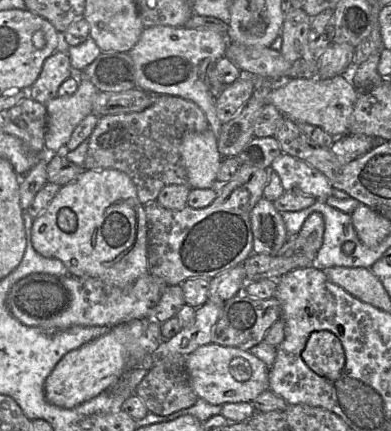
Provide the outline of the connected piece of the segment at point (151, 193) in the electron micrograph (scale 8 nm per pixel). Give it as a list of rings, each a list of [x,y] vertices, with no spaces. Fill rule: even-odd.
[[[157,95],[154,103],[141,112],[100,116],[97,126],[88,139],[88,150],[83,165],[87,169],[117,169],[133,181],[142,205],[156,200],[162,188],[168,185],[188,186],[187,174],[182,165],[180,145],[187,132],[209,129],[205,113],[192,101],[174,95]]]

